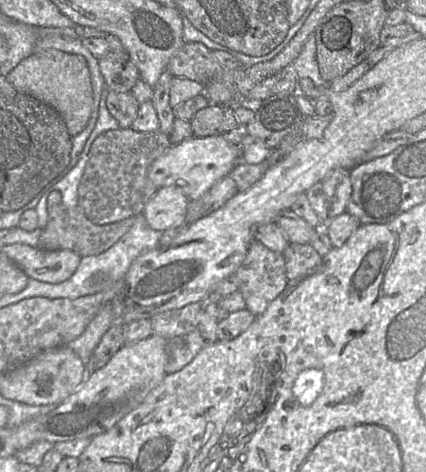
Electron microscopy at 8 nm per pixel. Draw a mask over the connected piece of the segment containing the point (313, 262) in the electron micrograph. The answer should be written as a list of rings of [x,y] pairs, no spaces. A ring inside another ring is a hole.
[[[289,243],[283,254],[289,281],[306,275],[322,263],[322,256],[311,244]]]

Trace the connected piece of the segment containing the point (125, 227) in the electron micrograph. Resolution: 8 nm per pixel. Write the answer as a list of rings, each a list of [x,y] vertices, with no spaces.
[[[52,191],[48,196],[48,222],[38,240],[38,248],[46,251],[71,250],[81,257],[99,255],[111,248],[134,224],[136,217],[97,225],[90,221],[82,208],[66,207],[58,191]]]

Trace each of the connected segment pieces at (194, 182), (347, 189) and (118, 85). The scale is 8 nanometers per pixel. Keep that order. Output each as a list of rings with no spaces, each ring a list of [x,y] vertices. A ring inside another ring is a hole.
[[[222,135],[191,137],[172,145],[148,169],[148,177],[157,188],[180,187],[189,200],[206,193],[218,180],[230,174],[240,161],[240,146],[229,143]]]
[[[333,169],[324,177],[322,185],[329,203],[329,218],[344,213],[352,194],[350,170]]]
[[[110,49],[98,62],[108,90],[131,92],[136,82],[141,79],[139,70],[125,50]]]

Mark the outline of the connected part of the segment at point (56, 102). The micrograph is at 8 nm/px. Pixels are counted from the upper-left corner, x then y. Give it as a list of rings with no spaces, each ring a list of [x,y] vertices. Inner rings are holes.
[[[53,49],[34,51],[6,77],[17,90],[53,107],[62,116],[72,137],[87,125],[93,106],[93,89],[89,67],[81,56]]]

